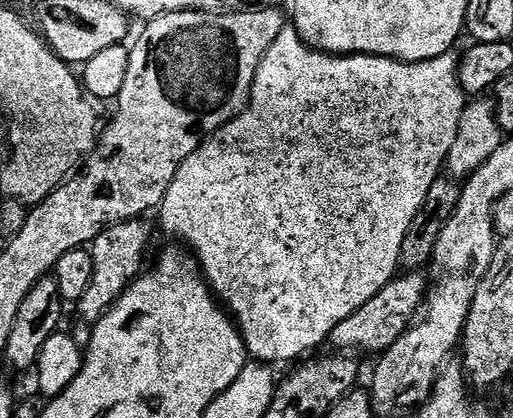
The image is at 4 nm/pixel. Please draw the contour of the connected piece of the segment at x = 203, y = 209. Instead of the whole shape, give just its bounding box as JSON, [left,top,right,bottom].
[157,27,465,363]

